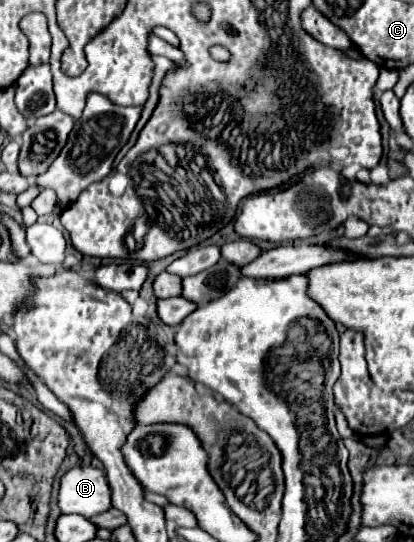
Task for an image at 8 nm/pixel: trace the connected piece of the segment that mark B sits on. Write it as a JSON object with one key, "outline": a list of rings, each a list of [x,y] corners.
{"outline":[[[75,466],[61,476],[57,504],[61,514],[83,514],[91,518],[97,512],[77,510],[109,510],[111,494],[103,470],[95,466]]]}

